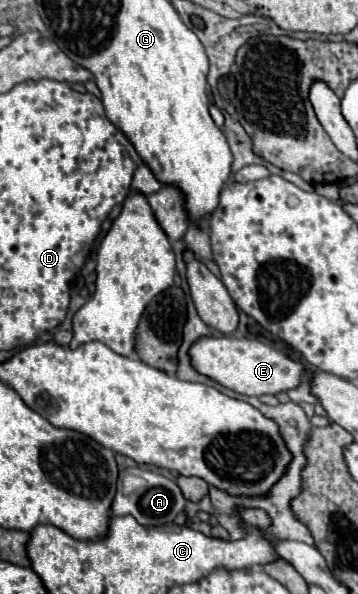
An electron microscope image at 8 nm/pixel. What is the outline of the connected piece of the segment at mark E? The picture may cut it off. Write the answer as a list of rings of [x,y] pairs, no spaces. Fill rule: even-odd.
[[[204,336],[190,348],[194,368],[220,382],[222,386],[244,394],[244,396],[262,396],[262,394],[278,394],[298,388],[306,368],[300,360],[294,360],[282,350],[276,350],[270,344],[264,344],[254,338],[234,338],[234,336]]]

